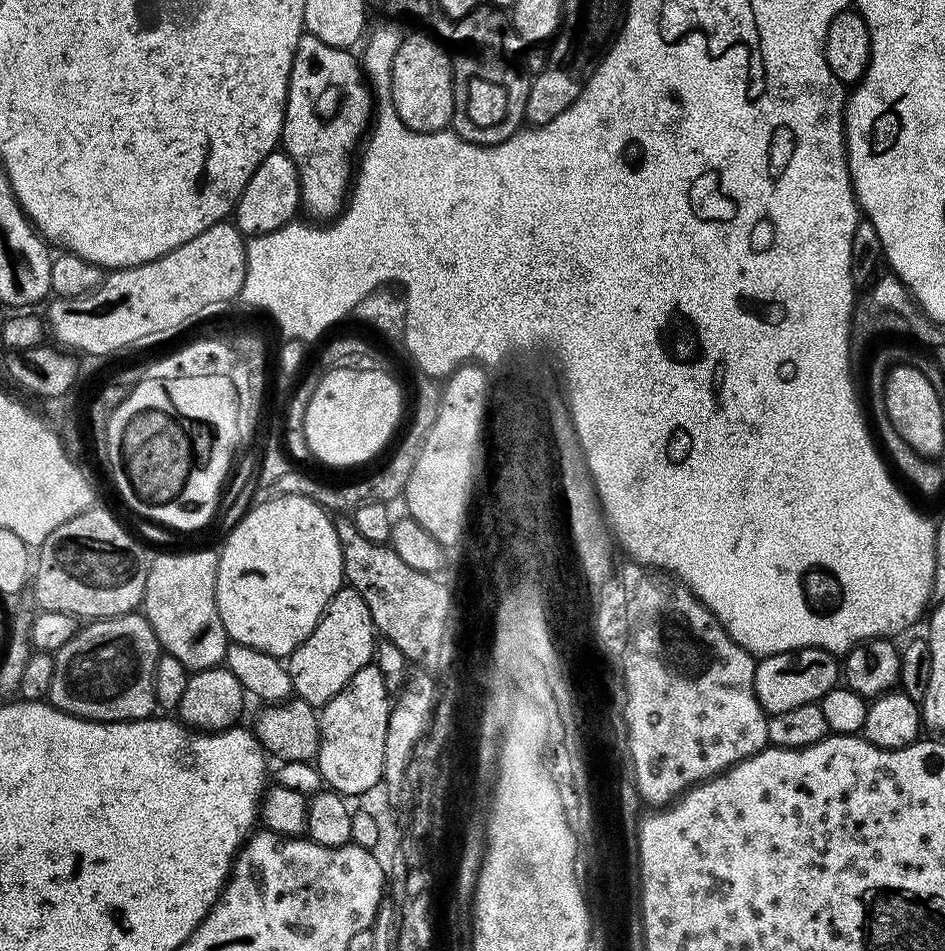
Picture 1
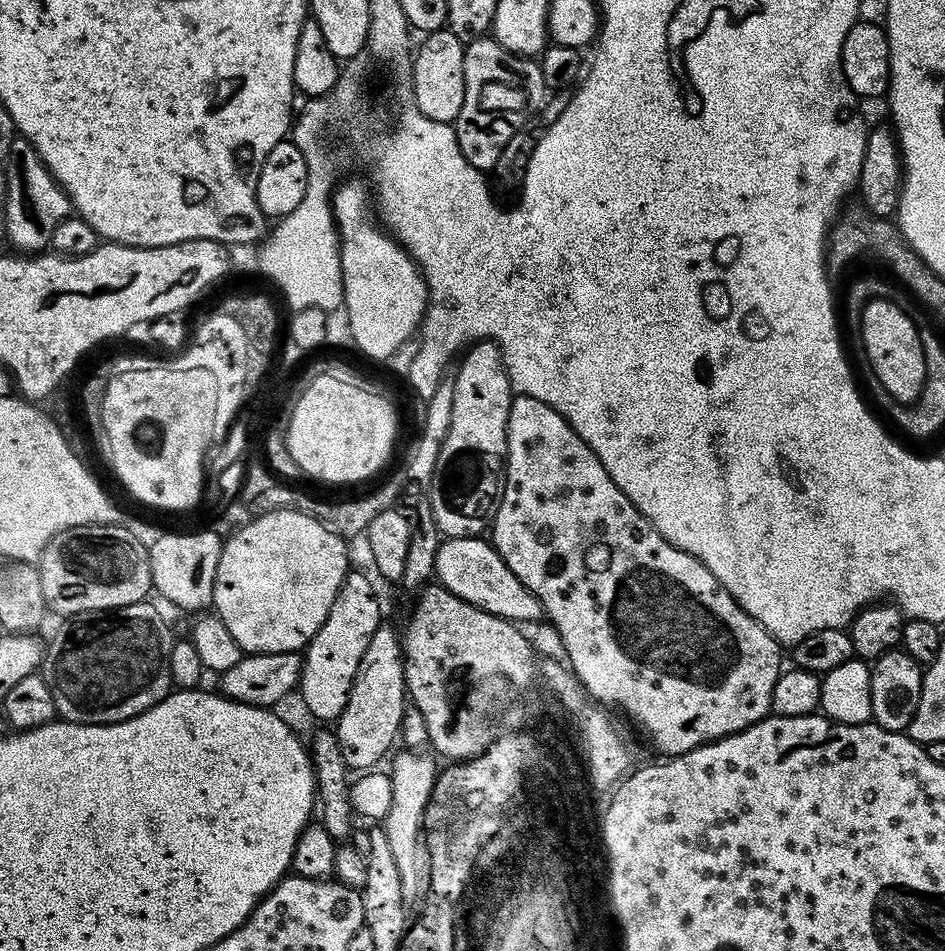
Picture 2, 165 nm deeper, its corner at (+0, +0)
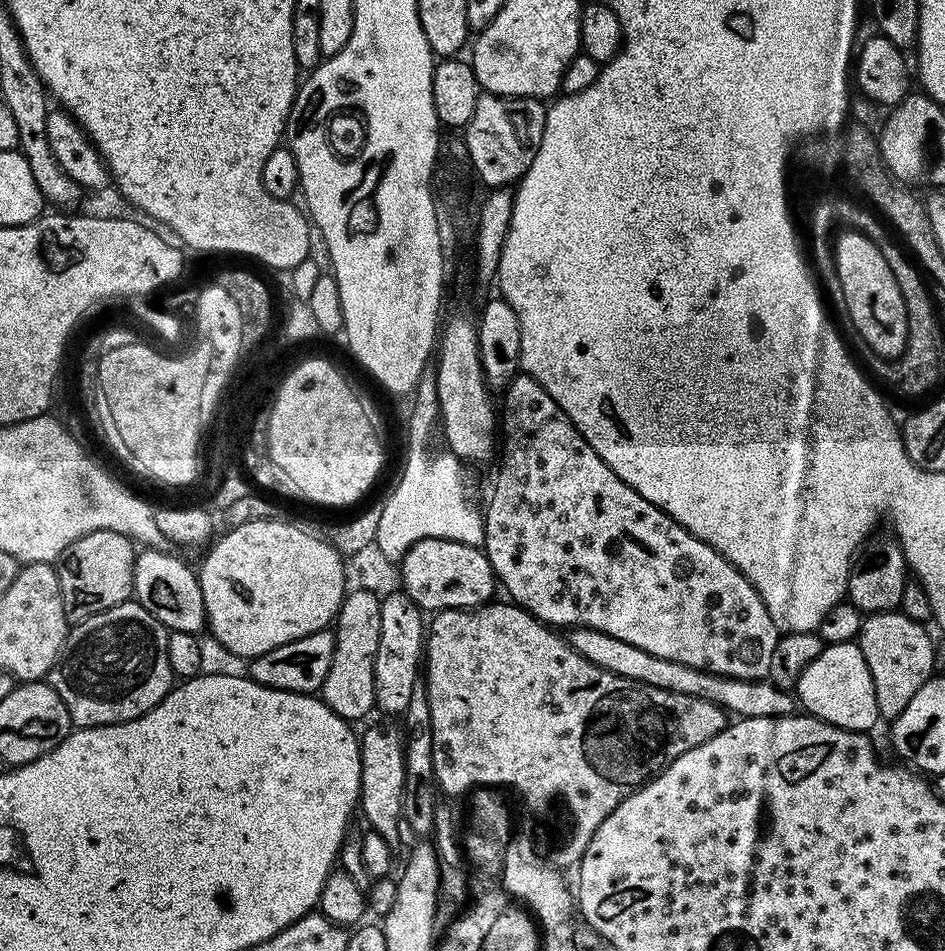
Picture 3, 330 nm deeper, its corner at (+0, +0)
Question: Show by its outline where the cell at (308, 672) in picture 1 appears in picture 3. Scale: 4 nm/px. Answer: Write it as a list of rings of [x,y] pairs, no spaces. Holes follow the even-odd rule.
[[[354,590],[345,595],[336,614],[334,658],[322,689],[322,699],[343,720],[357,722],[376,708],[374,658],[378,658],[378,638],[382,635],[381,597],[370,590]]]

